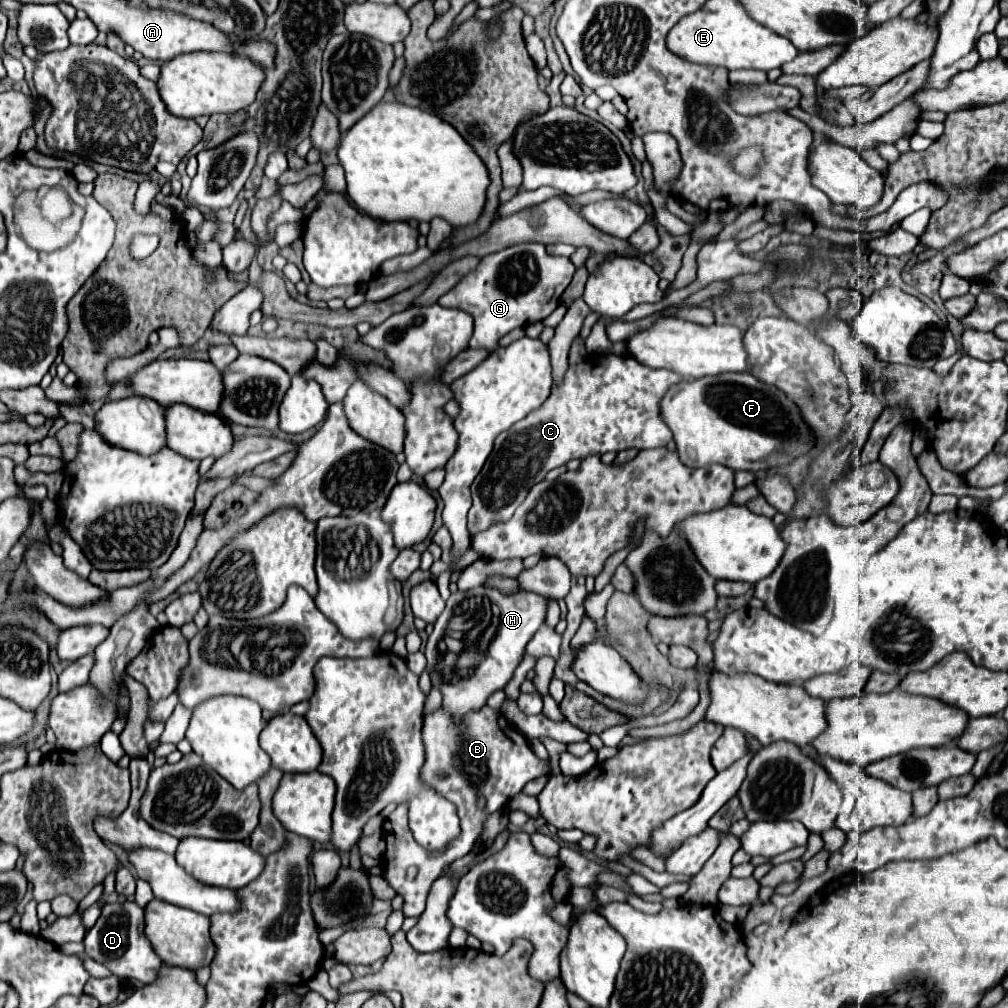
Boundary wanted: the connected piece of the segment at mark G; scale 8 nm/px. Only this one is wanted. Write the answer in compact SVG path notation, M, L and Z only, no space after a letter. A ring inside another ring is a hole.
M520 243L480 259L478 267L466 273L454 289L444 293L438 303L442 307L458 307L474 317L474 335L470 347L494 351L498 339L516 327L546 319L556 303L552 301L558 287L560 295L570 285L576 267L570 257L554 257L546 253L542 243Z

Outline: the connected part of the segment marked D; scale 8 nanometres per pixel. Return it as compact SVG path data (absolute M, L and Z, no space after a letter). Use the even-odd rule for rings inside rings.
M134 901L104 905L96 925L84 937L84 947L94 961L110 969L110 973L120 979L138 979L148 983L162 965L160 957L154 953L150 941L144 935L144 911Z

